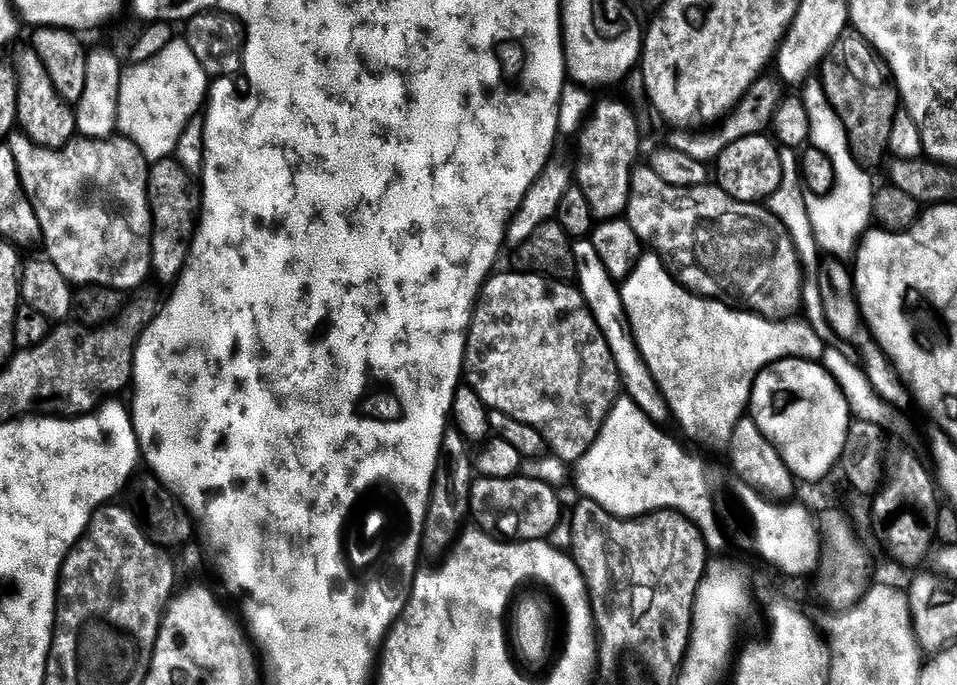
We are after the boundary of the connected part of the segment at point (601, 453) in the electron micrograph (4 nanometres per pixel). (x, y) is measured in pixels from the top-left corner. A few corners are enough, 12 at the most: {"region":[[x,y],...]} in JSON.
{"region":[[626,394],[576,462],[610,510],[712,518],[703,462]]}

